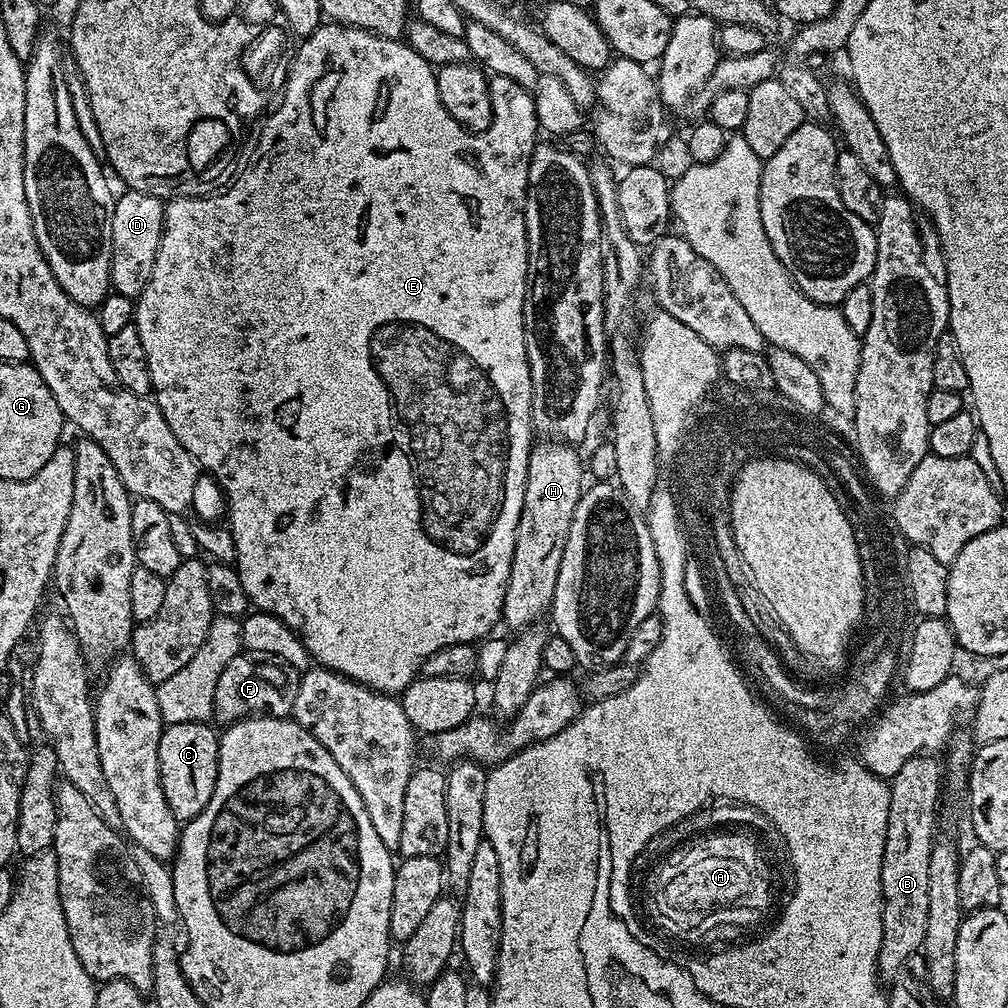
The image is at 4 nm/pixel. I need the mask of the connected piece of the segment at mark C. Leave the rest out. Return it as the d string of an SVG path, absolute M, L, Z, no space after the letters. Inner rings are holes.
M196 722L169 724L160 736L158 766L162 774L162 790L178 822L187 822L202 814L202 810L206 810L206 802L210 802L210 794L214 794L220 761L220 738L217 729L210 727L207 723Z

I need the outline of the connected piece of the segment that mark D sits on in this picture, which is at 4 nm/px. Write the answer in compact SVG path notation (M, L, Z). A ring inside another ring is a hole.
M124 190L115 197L112 205L112 261L110 262L111 291L139 298L154 274L154 258L164 233L165 201L145 192Z

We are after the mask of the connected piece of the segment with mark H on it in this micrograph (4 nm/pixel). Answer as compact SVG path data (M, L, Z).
M540 442L532 449L532 453L528 456L528 473L526 474L526 490L522 498L522 514L518 518L518 530L514 538L514 558L510 562L510 578L506 582L506 598L504 599L504 615L502 617L503 623L509 624L512 630L523 630L525 628L533 627L540 619L549 615L552 599L554 598L554 586L558 586L558 566L562 566L562 550L566 550L566 538L570 538L570 522L574 522L574 510L580 501L580 495L585 490L586 481L586 464L580 456L576 453L575 447L562 444L559 442Z

